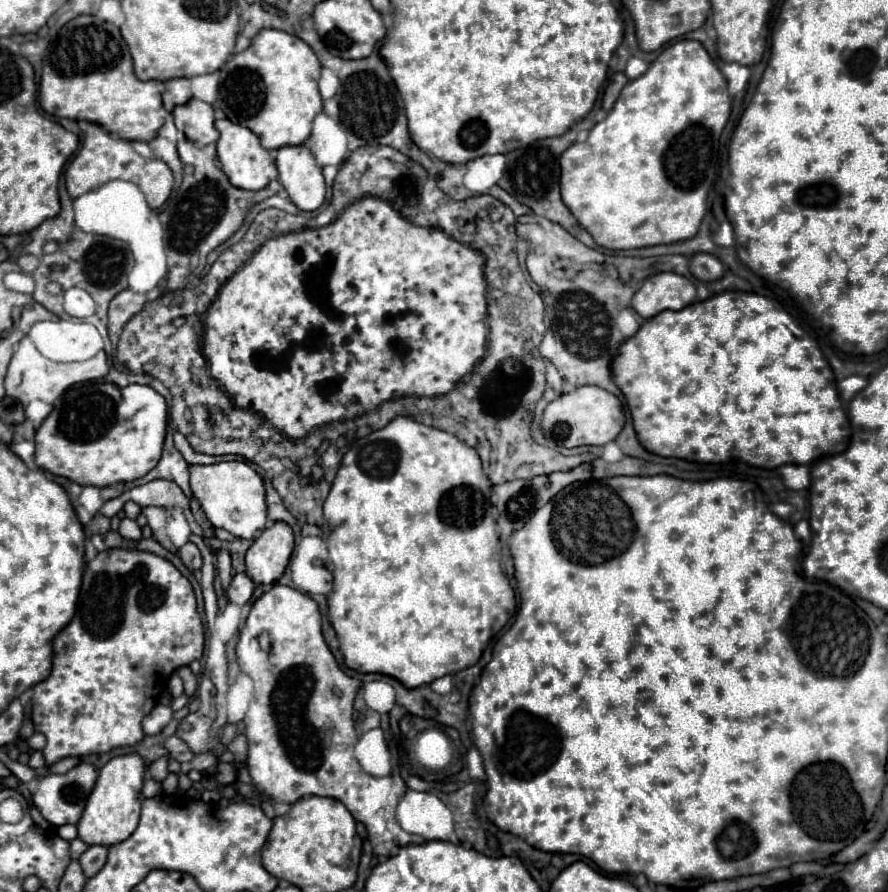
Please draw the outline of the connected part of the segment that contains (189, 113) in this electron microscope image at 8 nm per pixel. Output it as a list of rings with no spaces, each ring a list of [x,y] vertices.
[[[189,100],[183,106],[175,106],[173,118],[177,128],[199,146],[207,146],[219,138],[219,132],[213,126],[213,108],[201,100]]]

